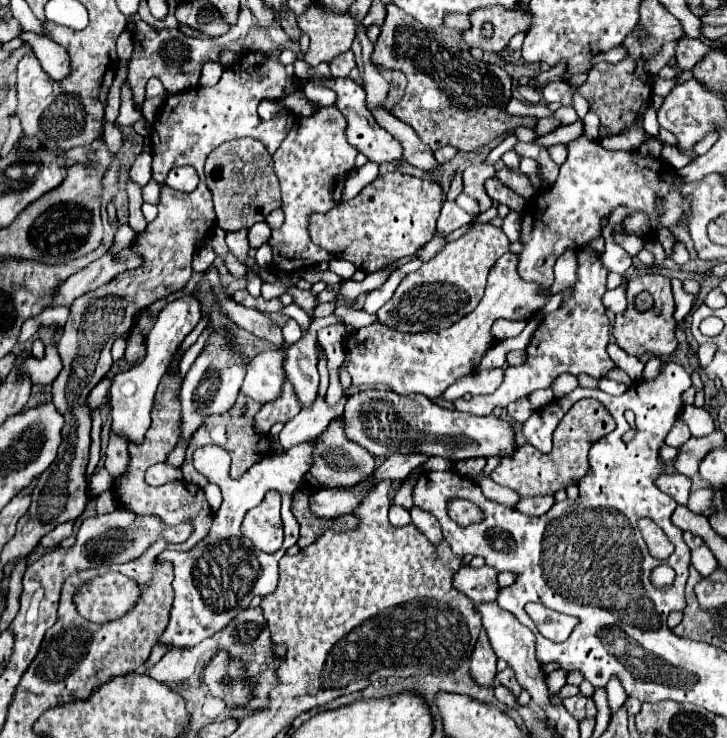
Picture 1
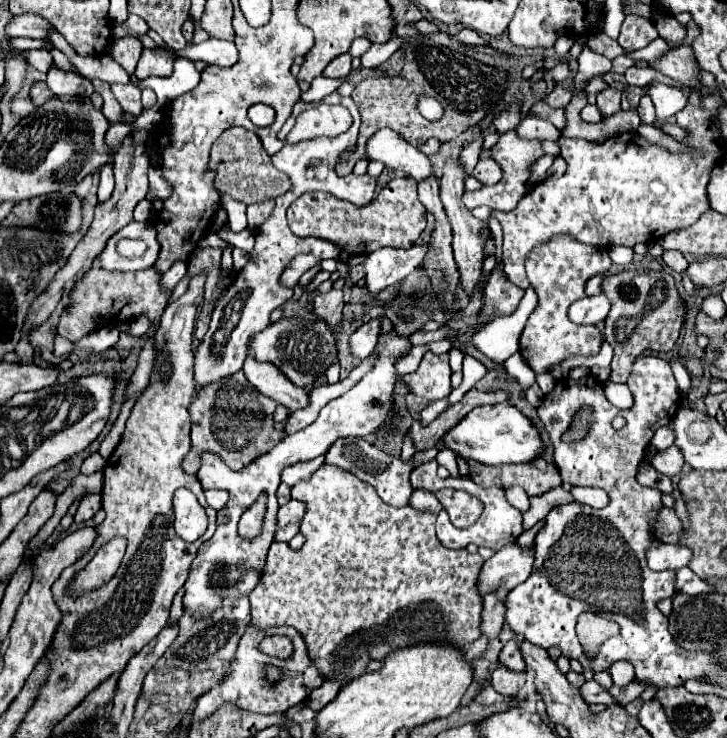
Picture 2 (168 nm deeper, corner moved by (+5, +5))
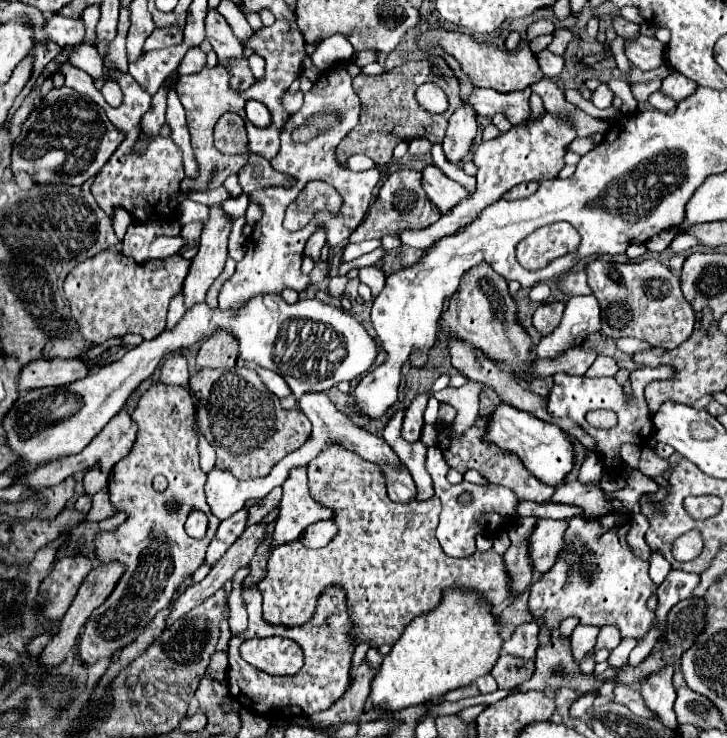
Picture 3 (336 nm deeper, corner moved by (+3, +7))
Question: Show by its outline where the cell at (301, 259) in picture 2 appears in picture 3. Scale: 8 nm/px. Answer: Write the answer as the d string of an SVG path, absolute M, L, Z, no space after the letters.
M316 231L308 243L306 243L306 249L304 249L304 257L310 257L314 263L320 259L320 251L322 247L326 245L326 235L322 231Z

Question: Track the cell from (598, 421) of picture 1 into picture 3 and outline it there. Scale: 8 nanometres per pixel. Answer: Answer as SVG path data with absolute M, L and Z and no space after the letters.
M478 417L476 425L472 425L460 439L450 439L446 429L440 427L440 435L438 435L438 447L442 449L442 455L446 459L446 463L464 473L468 469L476 469L488 483L496 483L496 485L504 485L504 487L510 487L518 499L530 499L530 501L538 501L538 503L544 503L552 497L554 493L554 487L550 485L544 485L540 479L536 479L524 465L522 461L518 461L518 457L510 455L510 453L502 453L498 447L494 445L488 445L482 441L482 435L484 435L484 417Z

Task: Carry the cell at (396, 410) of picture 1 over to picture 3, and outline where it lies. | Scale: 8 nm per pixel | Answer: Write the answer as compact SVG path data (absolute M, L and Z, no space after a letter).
M500 403L494 409L494 413L488 415L484 441L496 445L498 449L502 449L506 453L516 455L534 477L538 477L540 481L544 481L552 487L560 485L562 479L566 477L566 473L574 465L574 453L572 453L570 441L566 439L566 435L560 431L558 425L540 421L538 417L532 417L532 413L524 413L522 409L516 409L506 403Z

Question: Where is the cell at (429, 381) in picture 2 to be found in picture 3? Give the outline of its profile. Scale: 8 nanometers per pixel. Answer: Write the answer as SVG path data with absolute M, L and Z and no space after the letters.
M468 382L459 388L446 387L446 389L434 393L434 397L438 401L450 403L458 411L456 419L450 423L452 437L460 437L460 433L466 433L476 423L476 419L478 419L478 395L480 395L481 390L480 384Z

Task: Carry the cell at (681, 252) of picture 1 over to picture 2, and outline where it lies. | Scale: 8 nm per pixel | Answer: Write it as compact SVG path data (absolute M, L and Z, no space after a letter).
M664 251L662 259L664 259L664 263L666 263L674 273L678 273L678 275L682 275L682 273L686 271L686 267L688 267L688 261L684 259L684 255L682 255L680 251Z

